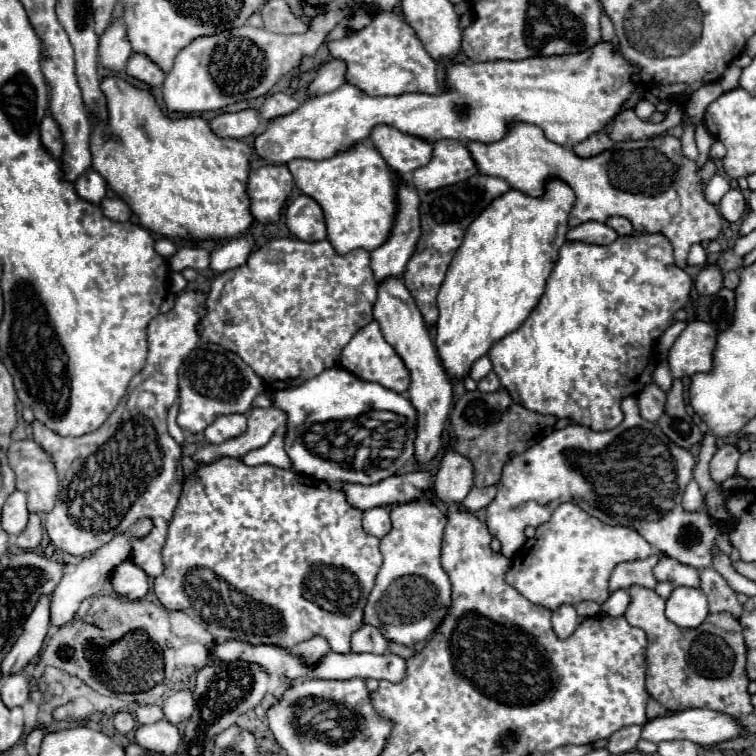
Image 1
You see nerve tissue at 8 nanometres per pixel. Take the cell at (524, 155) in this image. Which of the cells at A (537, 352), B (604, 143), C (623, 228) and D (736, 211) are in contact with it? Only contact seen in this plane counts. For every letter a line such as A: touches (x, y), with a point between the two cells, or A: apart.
A: touches (669, 241)
B: touches (592, 155)
C: touches (623, 217)
D: touches (720, 213)

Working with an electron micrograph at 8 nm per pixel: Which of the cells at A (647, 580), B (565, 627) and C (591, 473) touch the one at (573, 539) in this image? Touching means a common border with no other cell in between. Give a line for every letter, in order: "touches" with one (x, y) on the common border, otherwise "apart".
A: touches (619, 564)
B: touches (562, 605)
C: touches (599, 521)

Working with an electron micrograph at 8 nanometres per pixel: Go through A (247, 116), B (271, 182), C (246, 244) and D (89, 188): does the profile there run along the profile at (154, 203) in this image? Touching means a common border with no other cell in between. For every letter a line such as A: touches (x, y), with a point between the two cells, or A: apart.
A: touches (222, 137)
B: touches (250, 199)
C: touches (234, 237)
D: touches (99, 175)

